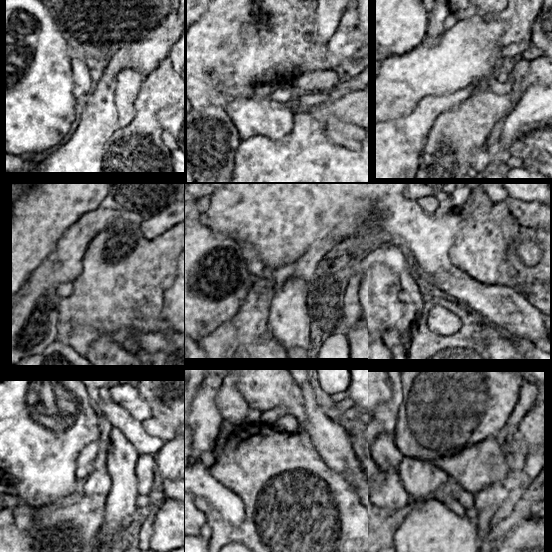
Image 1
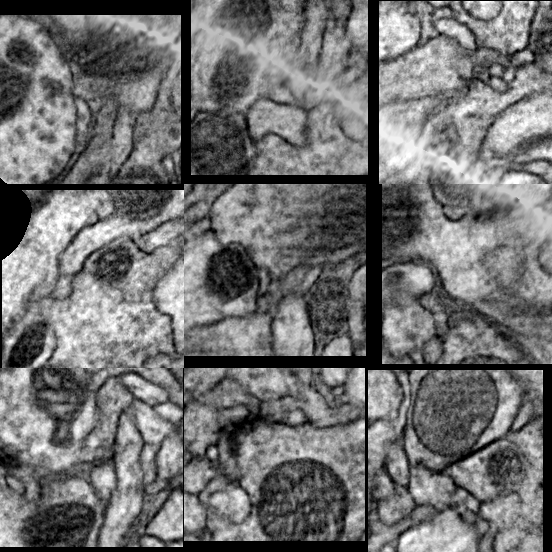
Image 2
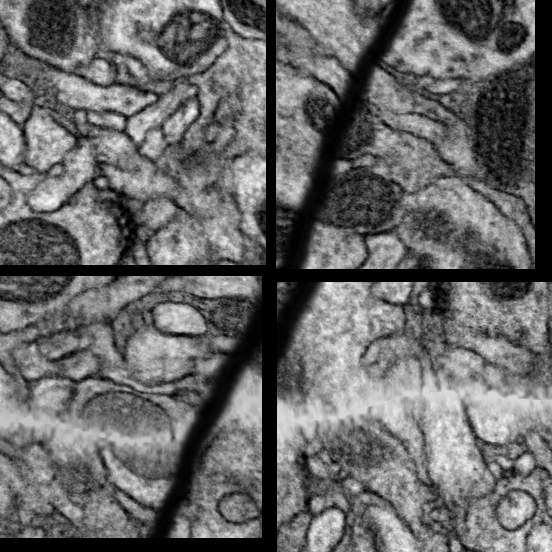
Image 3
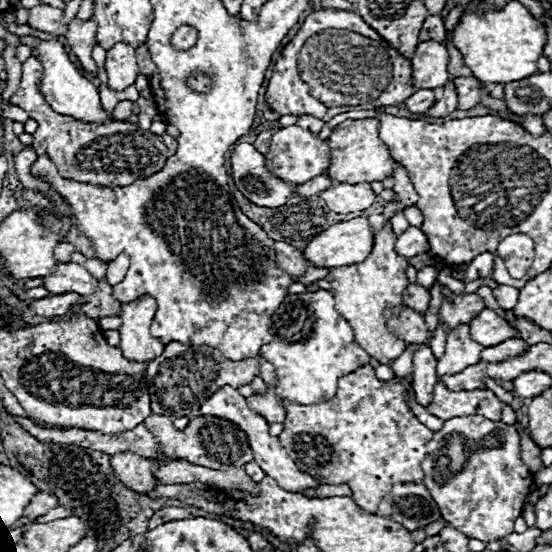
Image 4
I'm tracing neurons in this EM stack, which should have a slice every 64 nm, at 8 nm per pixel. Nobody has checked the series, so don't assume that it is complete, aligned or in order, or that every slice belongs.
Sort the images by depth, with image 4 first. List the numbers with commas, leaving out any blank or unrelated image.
4, 2, 3, 1

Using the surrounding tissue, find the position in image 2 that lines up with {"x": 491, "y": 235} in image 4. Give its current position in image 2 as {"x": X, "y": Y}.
{"x": 256, "y": 486}

